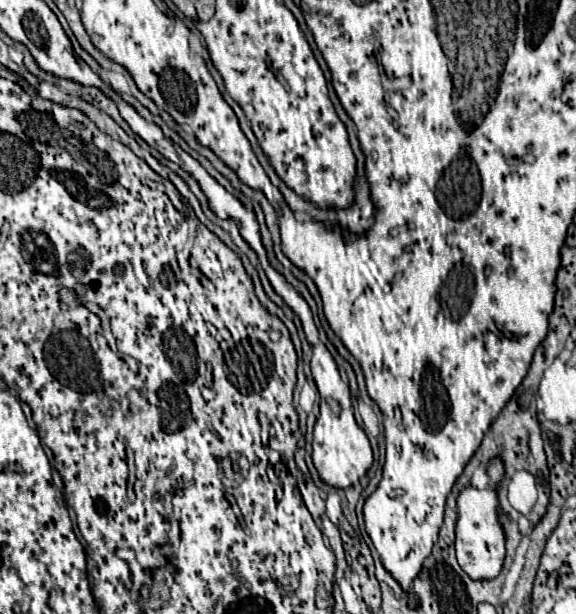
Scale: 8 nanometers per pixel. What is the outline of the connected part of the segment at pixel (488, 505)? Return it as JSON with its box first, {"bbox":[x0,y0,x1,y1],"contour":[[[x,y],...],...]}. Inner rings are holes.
{"bbox":[456,456,506,580],"contour":[[[496,456],[488,462],[488,476],[492,484],[484,490],[478,490],[474,486],[466,486],[460,490],[456,500],[458,520],[456,520],[456,560],[460,568],[472,578],[472,580],[492,580],[500,574],[504,556],[506,556],[506,538],[504,528],[500,524],[500,502],[498,502],[498,484],[504,478],[504,464]]]}

